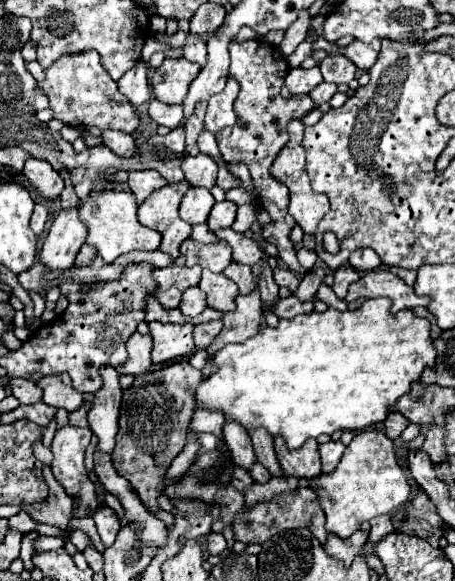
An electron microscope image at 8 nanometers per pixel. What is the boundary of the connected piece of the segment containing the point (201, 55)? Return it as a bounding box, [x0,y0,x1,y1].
[183,33,207,65]

